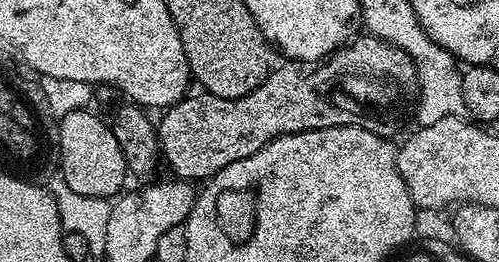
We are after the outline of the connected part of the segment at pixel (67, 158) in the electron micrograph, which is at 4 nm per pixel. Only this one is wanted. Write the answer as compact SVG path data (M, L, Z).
M91 108L72 110L59 118L60 125L60 169L59 176L78 195L112 199L125 188L124 177L129 176L126 160L118 145L111 124L103 121Z

